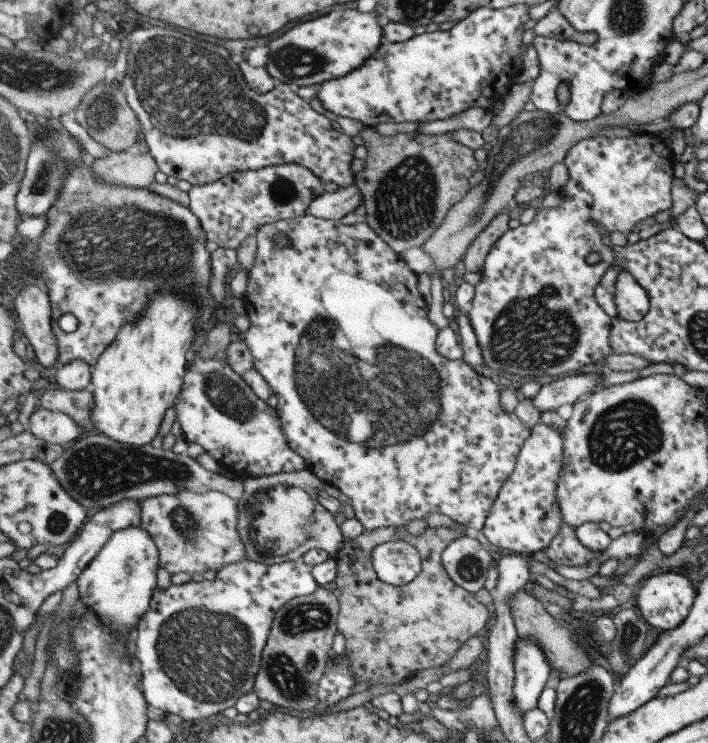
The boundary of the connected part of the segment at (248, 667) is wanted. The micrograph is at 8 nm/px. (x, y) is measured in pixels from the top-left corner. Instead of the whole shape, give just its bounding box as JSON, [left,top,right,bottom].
[136,559,319,722]

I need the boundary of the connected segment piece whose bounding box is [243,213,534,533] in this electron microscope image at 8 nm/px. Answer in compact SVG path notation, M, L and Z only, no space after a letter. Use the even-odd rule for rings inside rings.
M308 213L302 218L264 225L258 231L257 238L257 256L255 264L248 271L247 288L243 297L245 312L250 320L250 327L244 334L244 341L253 352L254 368L269 382L272 392L278 399L276 410L283 422L283 432L287 436L287 442L310 464L307 469L311 469L322 481L335 486L346 496L352 504L355 516L361 520L361 524L366 530L379 530L387 528L387 526L407 526L411 520L425 520L431 514L444 514L459 525L471 530L472 533L483 530L487 517L494 509L495 501L498 500L507 478L514 473L515 467L518 465L519 454L522 453L523 446L531 438L534 428L521 422L516 412L505 412L505 408L501 406L503 389L501 385L497 385L493 380L475 372L474 367L464 358L447 360L446 356L439 354L437 340L440 330L429 320L429 306L425 302L425 298L417 293L419 290L415 290L419 288L418 274L407 264L402 254L387 244L368 223L345 226L343 222L332 219L324 220ZM281 233L284 233L290 242L288 248L279 248L273 243L275 242L273 236ZM335 284L347 284L345 286L345 288L349 288L347 294L355 294L355 300L351 300L353 304L349 304L351 316L365 320L363 328L377 330L377 334L389 342L379 348L377 362L371 364L371 362L359 358L353 352L353 348L349 348L349 344L345 344L347 348L343 348L337 342L337 326L333 324L331 318L327 318L329 314L323 308L323 292L327 292L327 288L335 288Z

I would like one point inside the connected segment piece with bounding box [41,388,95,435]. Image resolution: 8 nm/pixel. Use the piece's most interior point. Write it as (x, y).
(79, 404)

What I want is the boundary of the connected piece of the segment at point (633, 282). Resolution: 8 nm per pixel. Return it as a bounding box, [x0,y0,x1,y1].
[615,270,647,322]

